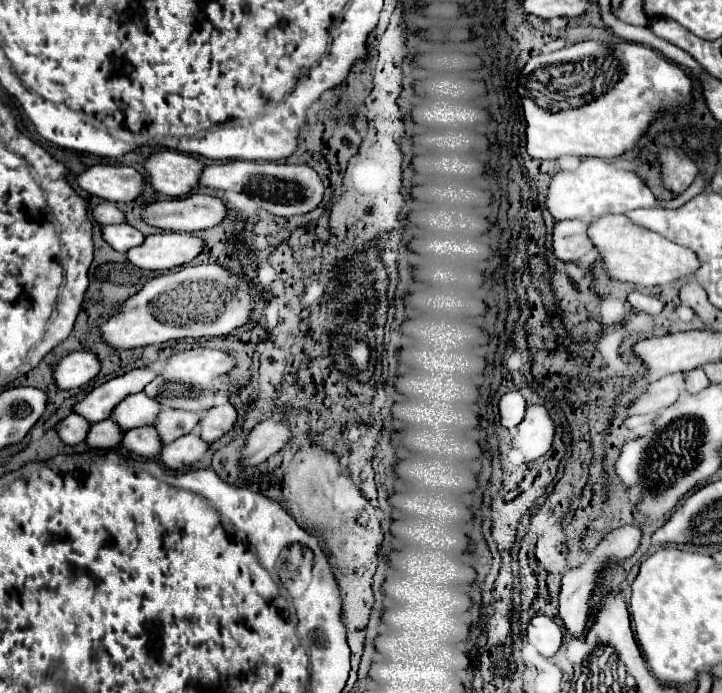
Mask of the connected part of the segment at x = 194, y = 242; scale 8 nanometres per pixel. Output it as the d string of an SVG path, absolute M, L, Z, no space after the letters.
M161 232L147 236L145 242L127 252L127 258L145 270L171 270L189 264L201 254L205 240L187 232Z

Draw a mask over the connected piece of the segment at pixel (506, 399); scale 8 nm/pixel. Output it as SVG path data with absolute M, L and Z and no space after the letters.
M507 392L499 400L499 412L501 412L501 426L513 428L523 420L525 414L525 398L521 392Z

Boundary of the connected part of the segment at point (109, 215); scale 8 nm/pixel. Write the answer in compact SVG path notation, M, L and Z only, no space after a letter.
M103 202L99 206L93 206L91 214L103 226L105 224L123 224L125 222L125 214L113 202Z

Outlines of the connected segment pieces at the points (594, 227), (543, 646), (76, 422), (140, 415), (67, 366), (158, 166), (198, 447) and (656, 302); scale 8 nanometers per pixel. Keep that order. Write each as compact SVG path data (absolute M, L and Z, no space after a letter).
M609 214L591 222L587 234L595 248L601 252L601 256L605 258L607 274L619 282L631 282L639 286L663 286L679 278L687 278L695 274L695 270L699 268L699 260L695 258L693 250L679 246L643 226L635 226L623 214L621 216Z
M535 616L527 628L527 640L547 658L555 656L563 642L563 628L549 616Z
M73 412L59 424L59 436L65 444L73 446L73 444L85 442L89 428L91 428L91 422L87 422L83 416Z
M145 392L139 394L131 394L127 396L115 410L113 410L113 420L123 428L123 430L131 430L131 428L139 428L139 426L147 426L147 424L155 424L155 418L159 416L161 404L147 396Z
M73 352L65 356L53 370L53 378L59 388L79 388L93 380L101 370L101 362L93 352Z
M161 150L143 162L151 186L171 198L183 198L195 192L203 166L199 158L175 150Z
M191 432L187 436L181 436L173 444L165 444L159 460L171 470L183 470L183 468L203 460L205 454L209 452L209 446L211 444L203 442L199 438L199 434Z
M631 292L629 294L629 304L637 310L637 312L647 312L651 316L657 316L663 310L663 302L659 298L653 296L645 296L641 292Z

